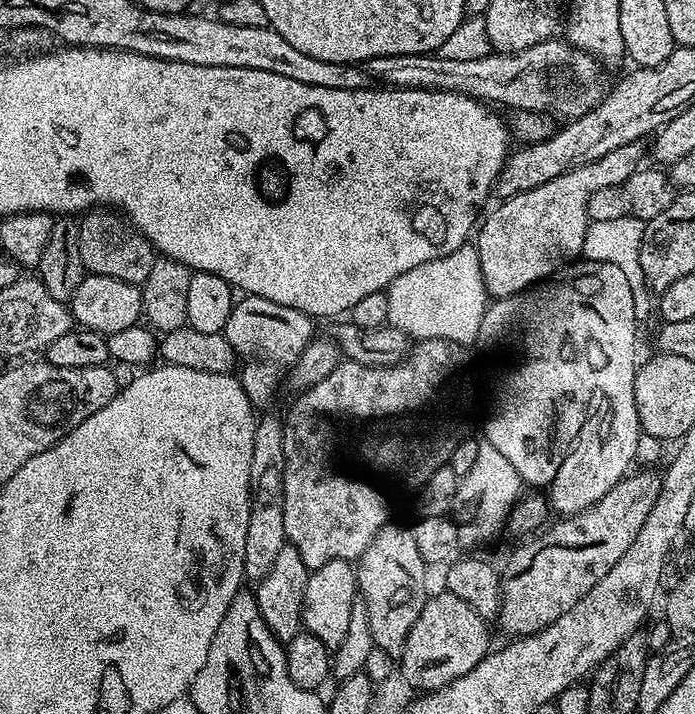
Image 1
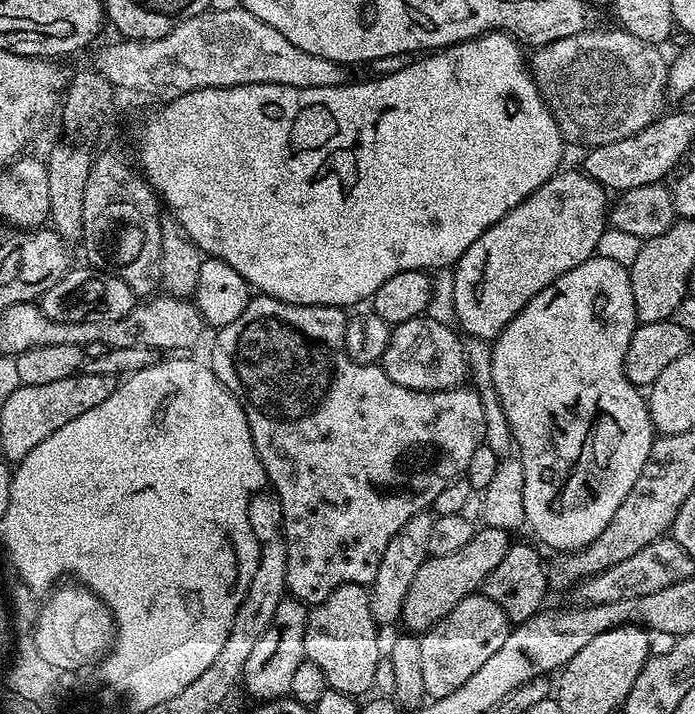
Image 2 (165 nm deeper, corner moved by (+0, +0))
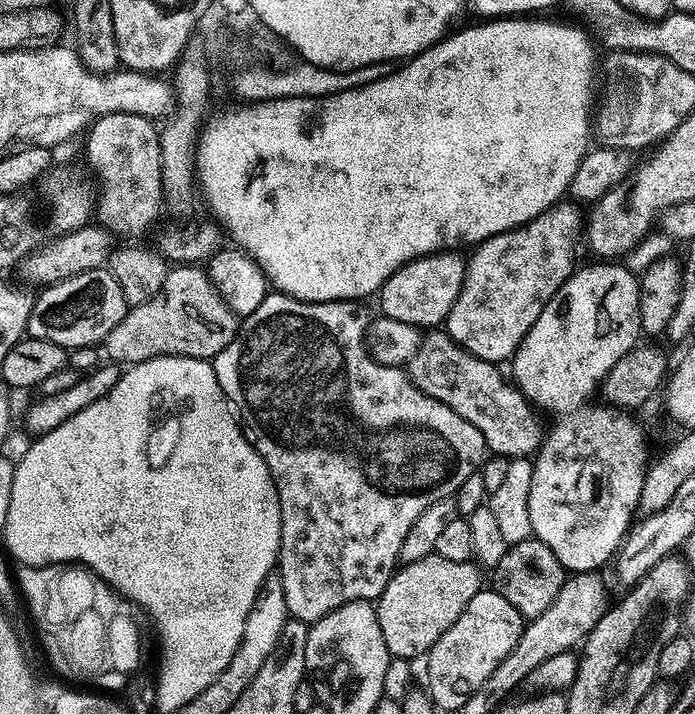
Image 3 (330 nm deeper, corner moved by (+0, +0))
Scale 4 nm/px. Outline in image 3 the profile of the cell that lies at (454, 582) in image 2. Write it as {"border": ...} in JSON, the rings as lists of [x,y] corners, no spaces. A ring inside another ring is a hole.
{"border":[[[438,555],[422,557],[418,561],[410,561],[397,567],[393,572],[386,590],[382,590],[380,599],[375,601],[378,614],[378,626],[382,626],[382,638],[386,638],[389,657],[400,657],[411,661],[414,656],[423,657],[458,622],[458,614],[466,610],[466,602],[474,598],[474,594],[482,591],[480,584],[481,569],[472,562],[450,562]]]}

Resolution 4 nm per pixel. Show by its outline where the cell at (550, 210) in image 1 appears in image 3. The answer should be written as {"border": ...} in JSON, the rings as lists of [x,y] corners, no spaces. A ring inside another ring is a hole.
{"border":[[[561,202],[550,206],[542,214],[538,214],[538,218],[534,218],[530,222],[526,222],[520,228],[513,228],[510,232],[503,232],[502,234],[494,234],[490,238],[486,238],[480,244],[475,245],[471,249],[472,257],[467,257],[466,263],[468,269],[464,275],[462,282],[462,290],[458,294],[458,298],[454,302],[454,306],[450,310],[448,319],[446,321],[446,331],[452,341],[456,343],[459,348],[464,348],[472,356],[477,356],[479,360],[490,360],[493,362],[507,361],[509,358],[516,355],[516,347],[522,342],[522,338],[526,338],[526,334],[530,330],[530,326],[534,326],[534,322],[538,322],[538,314],[542,314],[542,310],[546,306],[546,302],[550,302],[550,298],[554,298],[554,294],[568,279],[572,277],[574,269],[577,267],[576,261],[576,236],[578,240],[578,233],[582,228],[582,212],[576,208],[577,205],[572,202]]]}

